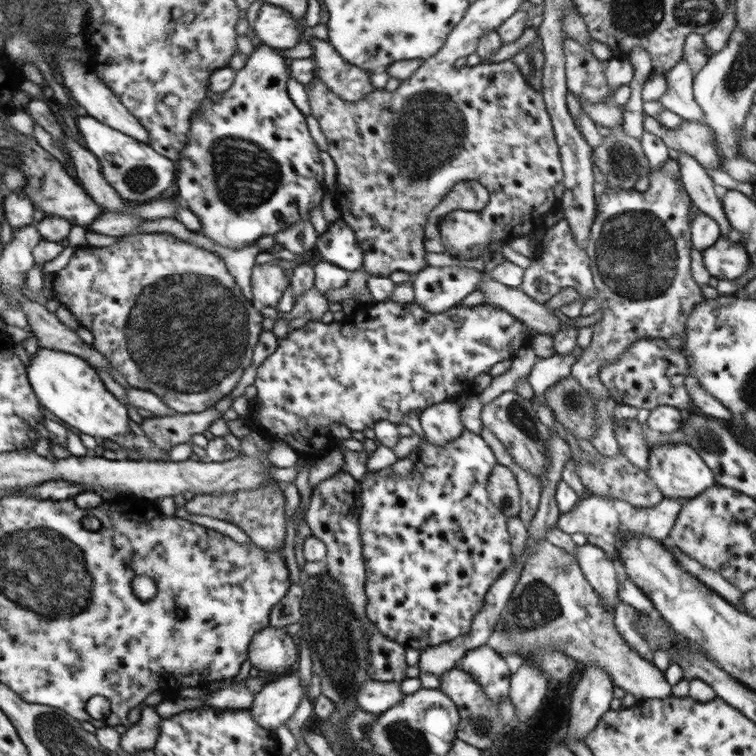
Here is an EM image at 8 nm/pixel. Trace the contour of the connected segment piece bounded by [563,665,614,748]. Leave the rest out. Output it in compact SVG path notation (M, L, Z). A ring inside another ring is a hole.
M585 665L586 669L582 671L582 675L574 688L571 701L571 720L569 725L568 736L563 744L569 748L569 742L575 738L584 738L592 731L598 722L602 719L604 713L609 712L610 702L614 700L614 683L612 679L606 675L606 671L602 667L596 665Z

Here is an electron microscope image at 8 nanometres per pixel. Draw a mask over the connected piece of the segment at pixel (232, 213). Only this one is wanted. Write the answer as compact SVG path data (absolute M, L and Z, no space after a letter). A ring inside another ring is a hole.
M261 43L251 52L244 66L240 70L237 70L232 88L228 92L222 93L221 98L217 101L211 98L204 100L202 108L192 118L192 136L190 136L190 142L188 142L186 150L180 156L179 196L182 196L182 199L187 201L188 206L202 219L202 223L204 223L203 233L208 234L210 239L220 242L224 246L242 249L254 245L262 236L273 235L283 230L290 223L296 223L296 221L302 219L310 219L310 216L308 216L310 210L318 205L320 206L320 202L322 202L322 196L324 196L322 157L320 157L316 142L312 140L312 136L308 132L304 113L298 109L294 101L288 96L288 92L286 92L288 78L290 78L290 74L288 74L288 68L286 68L286 60L270 45Z

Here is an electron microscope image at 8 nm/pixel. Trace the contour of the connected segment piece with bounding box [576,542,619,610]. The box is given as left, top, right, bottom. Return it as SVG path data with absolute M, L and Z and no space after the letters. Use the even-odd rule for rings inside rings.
M590 542L576 546L576 556L584 576L599 594L600 600L604 600L604 606L612 610L619 602L616 597L619 590L618 570L614 561L606 556L604 550Z

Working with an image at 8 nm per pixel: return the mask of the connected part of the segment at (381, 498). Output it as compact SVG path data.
M465 429L460 436L448 441L444 446L429 446L425 443L420 442L420 445L413 449L407 457L401 459L398 458L396 464L392 464L382 470L370 471L365 474L364 479L364 544L368 544L368 596L367 596L367 610L366 616L368 620L378 628L378 632L381 632L384 636L389 637L390 640L402 644L404 647L410 647L414 650L426 649L427 647L435 647L442 643L459 638L459 636L467 635L471 631L472 624L474 623L475 617L479 614L480 610L483 610L484 604L486 603L487 593L494 586L496 579L503 574L503 571L511 566L512 561L512 545L510 544L510 534L506 530L506 516L504 516L504 510L496 507L491 496L488 496L488 484L490 483L492 472L495 470L498 462L492 453L492 449L485 442L484 438L472 430Z

